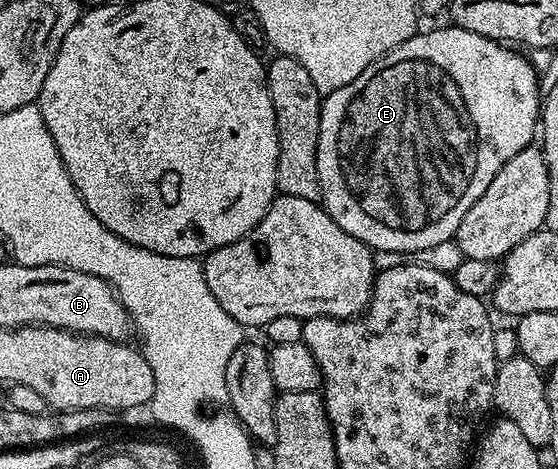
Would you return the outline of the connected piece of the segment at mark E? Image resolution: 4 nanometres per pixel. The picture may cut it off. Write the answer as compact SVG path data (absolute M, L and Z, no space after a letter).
M453 26L434 28L431 32L422 30L412 38L408 38L400 46L393 48L388 54L381 56L376 62L372 62L372 66L368 66L368 70L364 70L364 74L360 74L360 78L356 78L356 82L348 82L348 86L340 86L340 90L325 93L322 102L322 113L320 114L320 138L318 139L318 149L316 150L316 170L318 171L318 185L322 191L320 203L332 218L332 222L336 222L336 226L340 226L340 230L344 230L352 238L356 238L360 242L367 244L375 253L384 251L414 253L416 251L428 250L429 247L437 246L440 242L454 240L458 235L458 227L464 218L464 214L468 214L468 210L472 210L472 202L476 202L476 198L480 198L480 194L484 194L484 190L488 190L488 182L492 182L492 178L496 178L500 166L504 166L504 162L508 162L508 158L520 154L520 150L531 147L535 143L536 133L540 128L539 73L536 71L534 65L530 63L529 59L525 55L521 56L521 54L523 55L521 51L511 50L505 43L497 40L489 40L480 34L472 34L472 30L464 30L463 28L455 28Z

